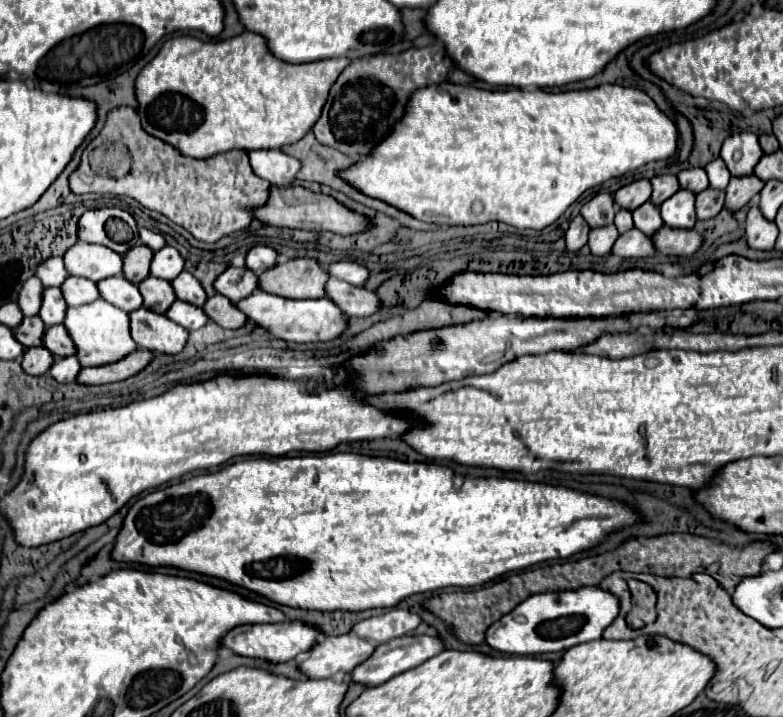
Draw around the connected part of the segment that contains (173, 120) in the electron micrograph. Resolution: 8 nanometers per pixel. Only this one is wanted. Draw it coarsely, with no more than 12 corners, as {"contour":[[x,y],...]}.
{"contour":[[169,38],[135,78],[191,158],[295,144],[349,58]]}

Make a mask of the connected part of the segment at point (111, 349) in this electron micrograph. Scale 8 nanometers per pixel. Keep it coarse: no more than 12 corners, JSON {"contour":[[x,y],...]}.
{"contour":[[107,304],[67,306],[79,364],[103,366],[137,348],[129,314]]}

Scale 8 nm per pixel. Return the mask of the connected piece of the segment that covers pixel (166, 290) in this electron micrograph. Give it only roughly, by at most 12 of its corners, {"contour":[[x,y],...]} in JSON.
{"contour":[[149,276],[137,288],[143,306],[163,314],[175,302],[167,280]]}

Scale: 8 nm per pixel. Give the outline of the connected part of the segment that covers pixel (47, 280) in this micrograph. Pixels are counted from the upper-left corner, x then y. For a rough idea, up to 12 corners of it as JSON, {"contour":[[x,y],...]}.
{"contour":[[61,256],[47,258],[35,270],[45,286],[59,286],[67,278]]}

